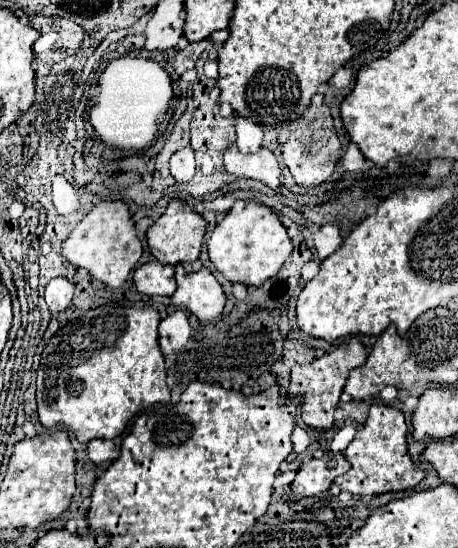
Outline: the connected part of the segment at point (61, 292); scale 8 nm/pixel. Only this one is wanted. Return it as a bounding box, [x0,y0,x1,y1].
[46,278,74,314]

